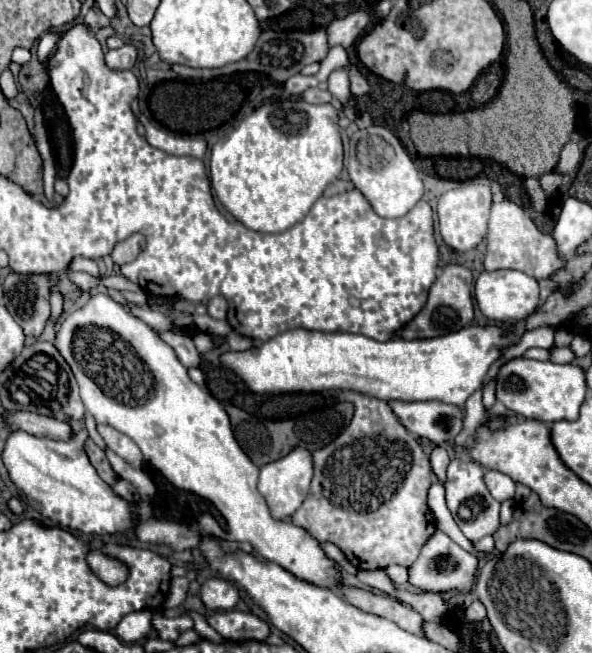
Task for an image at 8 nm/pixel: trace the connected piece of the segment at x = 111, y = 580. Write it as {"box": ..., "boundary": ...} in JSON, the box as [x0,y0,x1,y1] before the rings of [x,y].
{"box":[88,540,128,586],"boundary":[[[92,540],[92,544],[94,544],[94,550],[88,554],[88,564],[90,564],[90,568],[92,568],[106,584],[116,586],[116,584],[124,582],[126,576],[128,576],[128,570],[126,570],[120,562],[112,560],[112,558],[106,558],[106,556],[100,552],[100,542]]]}

